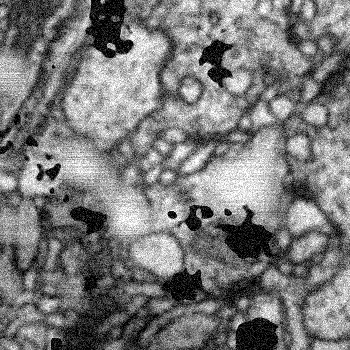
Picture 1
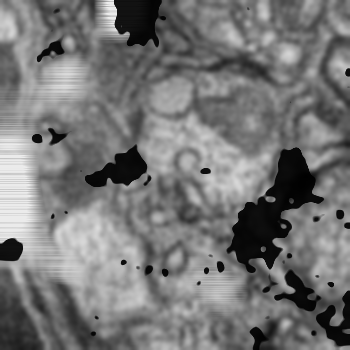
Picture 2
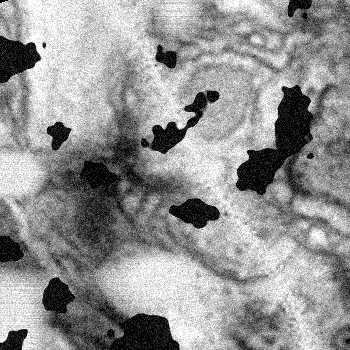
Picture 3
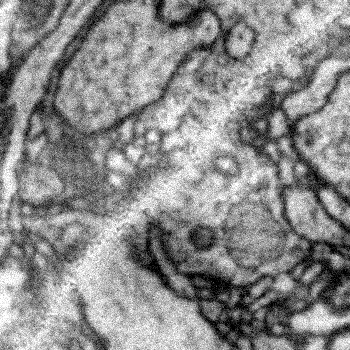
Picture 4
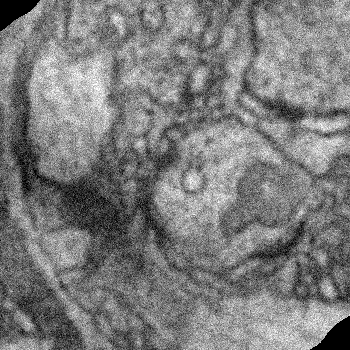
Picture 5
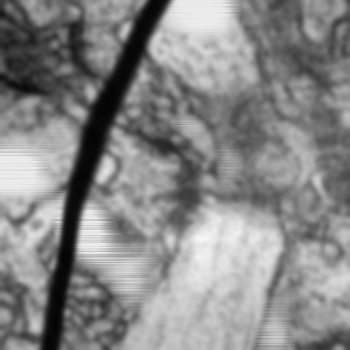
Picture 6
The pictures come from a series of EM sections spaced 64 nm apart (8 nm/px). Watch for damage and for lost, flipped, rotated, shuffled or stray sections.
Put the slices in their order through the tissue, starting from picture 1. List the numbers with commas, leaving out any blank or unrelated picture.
1, 2, 5, 4, 3, 6

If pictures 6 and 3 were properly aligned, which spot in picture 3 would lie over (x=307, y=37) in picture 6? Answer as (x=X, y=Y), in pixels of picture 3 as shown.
(x=67, y=340)

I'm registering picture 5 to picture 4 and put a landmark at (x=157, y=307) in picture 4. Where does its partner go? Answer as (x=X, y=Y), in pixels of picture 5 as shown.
(x=234, y=307)

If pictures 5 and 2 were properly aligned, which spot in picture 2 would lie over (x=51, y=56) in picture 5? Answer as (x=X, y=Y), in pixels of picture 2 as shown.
(x=113, y=336)

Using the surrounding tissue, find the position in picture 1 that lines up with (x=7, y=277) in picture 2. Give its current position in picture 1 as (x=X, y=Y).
(x=27, y=47)

